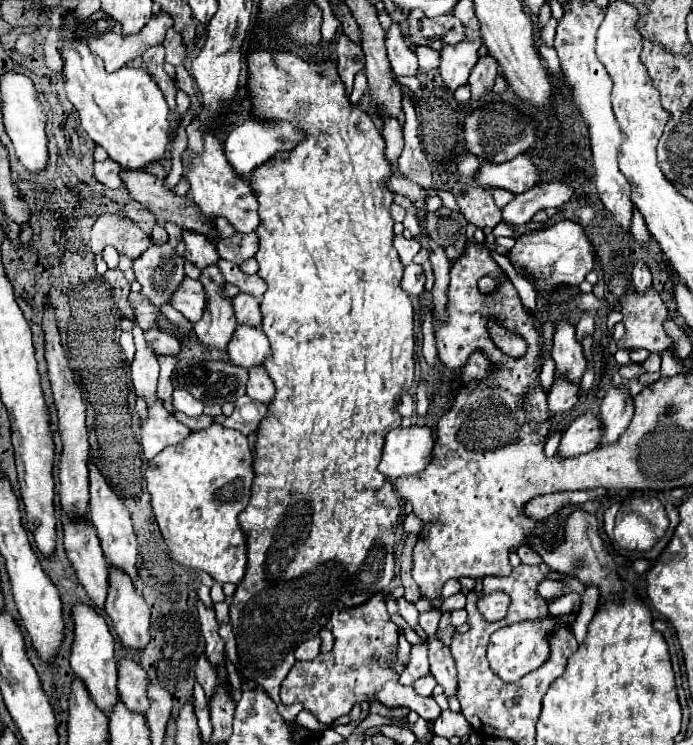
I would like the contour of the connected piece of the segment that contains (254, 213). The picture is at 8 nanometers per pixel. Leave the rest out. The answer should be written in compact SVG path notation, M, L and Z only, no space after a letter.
M210 132L204 134L202 154L198 154L190 160L188 182L192 186L190 192L192 192L194 202L202 208L202 212L206 216L210 216L210 218L224 216L236 226L236 232L242 232L242 234L254 232L258 228L260 216L258 216L258 200L254 198L254 190L250 190L250 184L244 178L238 178L234 174L234 170L230 170L230 164L226 162L222 144Z

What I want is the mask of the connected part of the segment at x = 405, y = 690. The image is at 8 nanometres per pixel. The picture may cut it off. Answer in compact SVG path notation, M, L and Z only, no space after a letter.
M382 594L372 596L358 608L334 610L330 624L336 638L332 652L320 654L310 662L294 664L280 686L280 700L284 704L300 702L316 716L318 722L326 726L348 714L356 702L370 698L380 700L388 708L404 706L408 710L416 710L424 720L436 720L440 716L442 710L430 696L418 696L410 686L402 686L398 682L398 674L390 670L390 664L394 662L398 650L398 632L396 624L386 612Z

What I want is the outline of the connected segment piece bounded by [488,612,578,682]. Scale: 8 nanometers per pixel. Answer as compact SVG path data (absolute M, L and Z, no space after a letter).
M570 612L570 614L562 614L562 616L552 616L552 618L544 618L544 620L536 620L536 622L520 622L520 624L510 624L504 626L502 630L494 632L488 644L488 662L492 666L492 670L506 682L516 682L520 680L524 674L540 668L546 658L550 656L550 630L554 630L554 626L558 626L558 622L566 622L566 626L572 626L576 620L578 612Z

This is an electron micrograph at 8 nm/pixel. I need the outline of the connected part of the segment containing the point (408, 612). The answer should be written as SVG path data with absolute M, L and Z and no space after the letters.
M398 598L396 604L398 604L400 616L408 622L408 626L416 626L416 624L418 624L418 610L414 608L414 604L408 602L406 598Z

